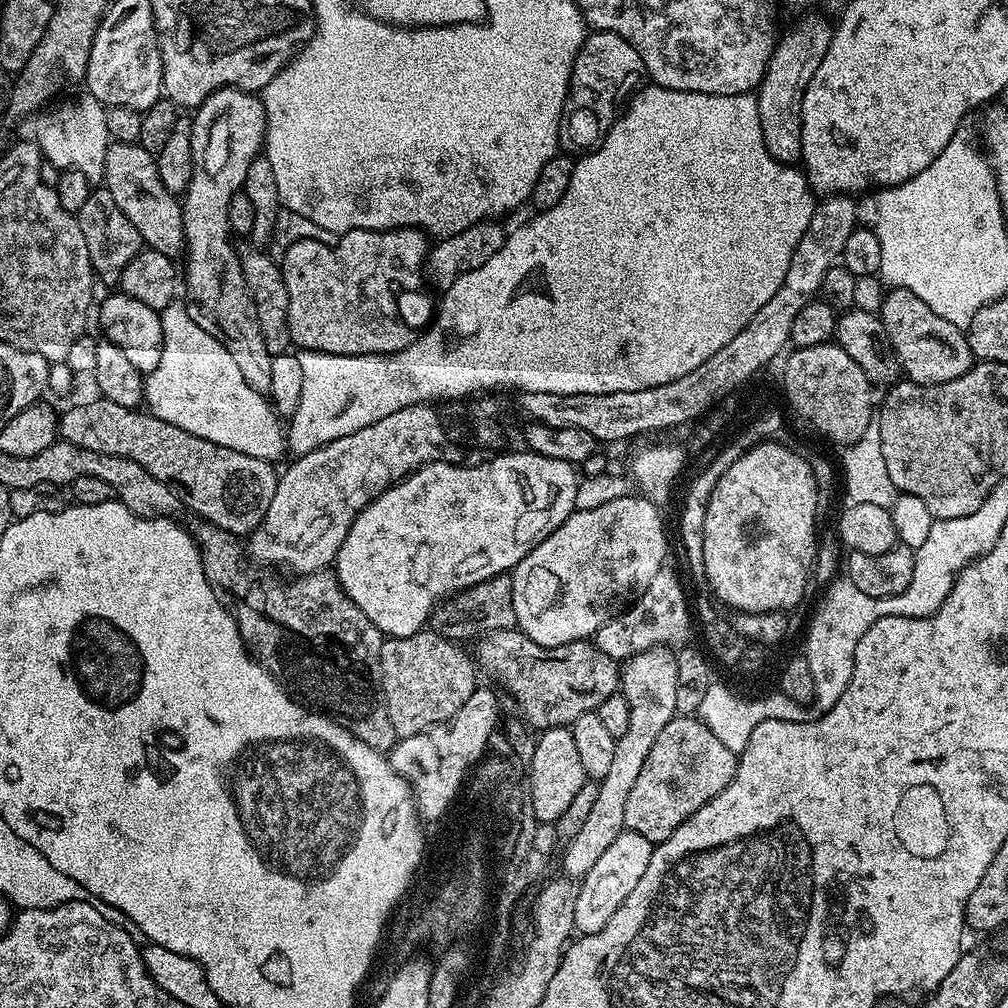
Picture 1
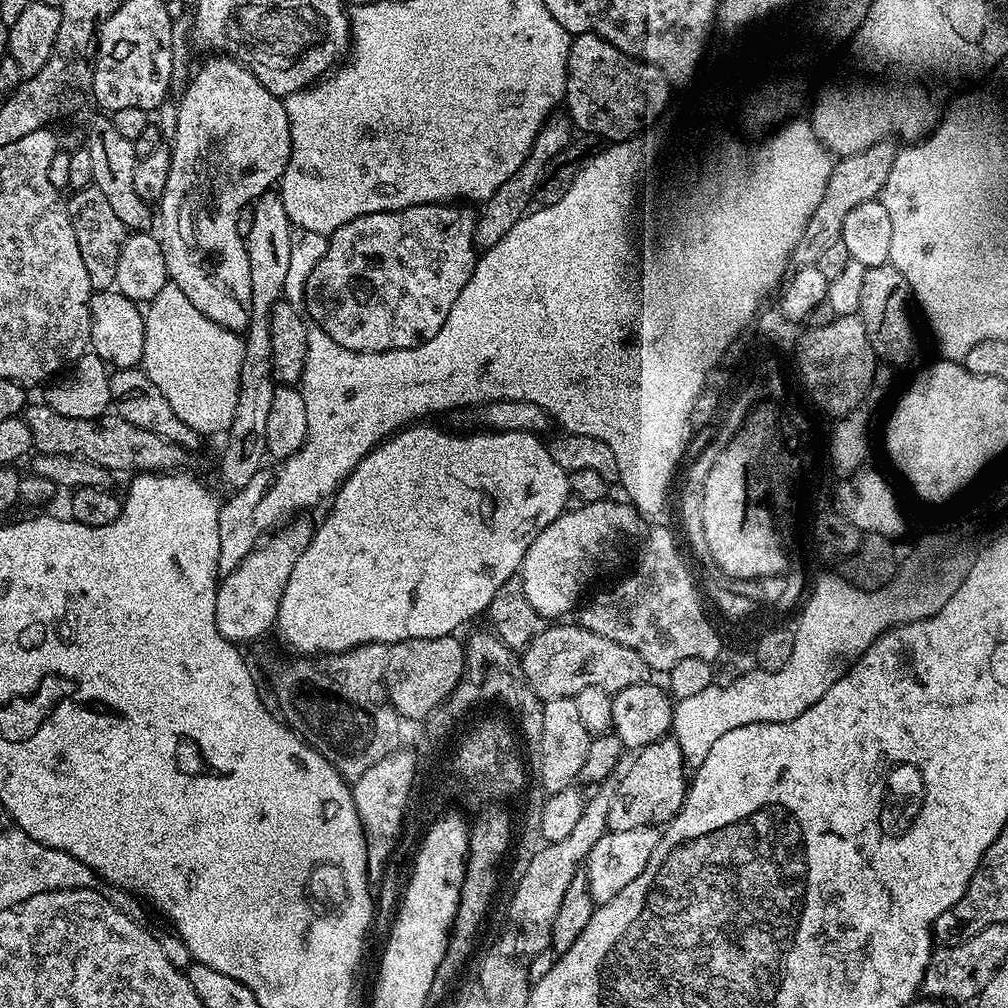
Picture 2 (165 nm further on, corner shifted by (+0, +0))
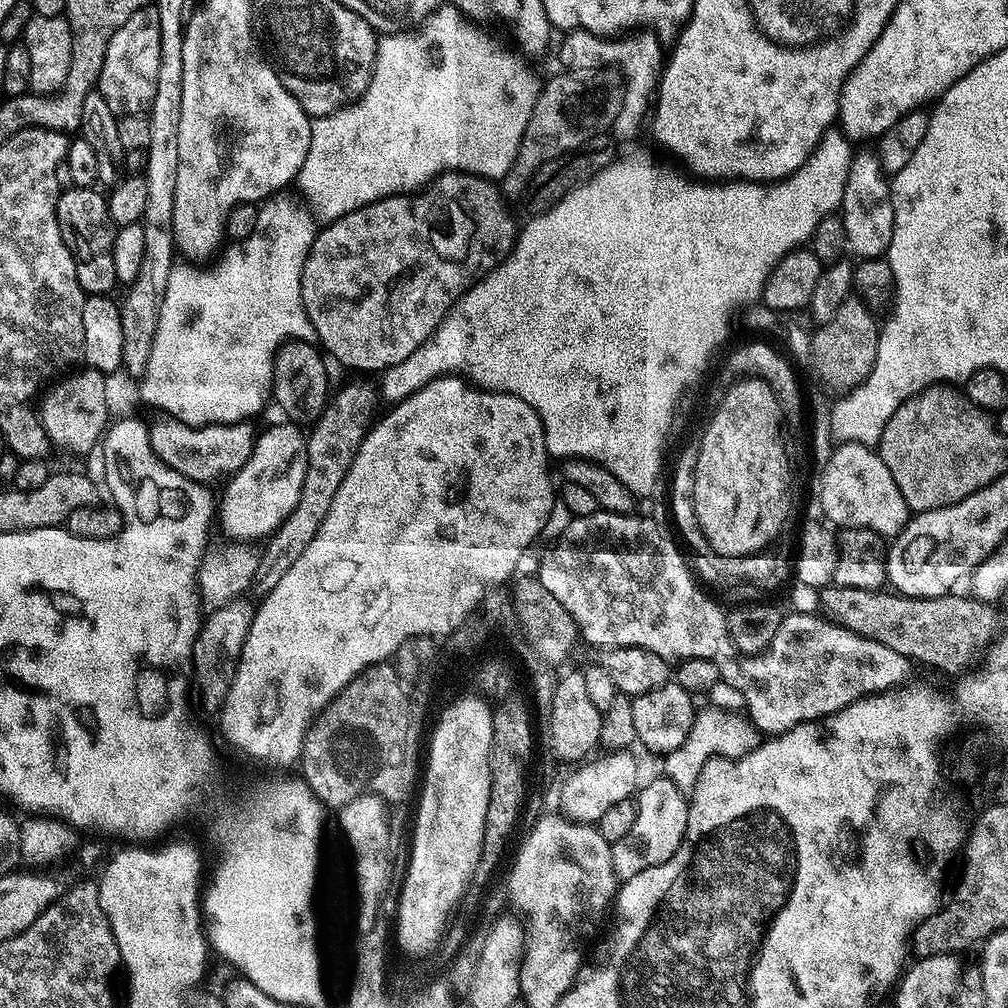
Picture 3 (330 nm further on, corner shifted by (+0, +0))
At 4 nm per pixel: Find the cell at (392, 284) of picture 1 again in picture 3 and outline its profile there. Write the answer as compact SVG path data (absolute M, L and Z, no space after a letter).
M441 172L423 190L387 196L344 216L335 217L325 228L321 227L309 248L301 278L302 302L305 303L306 314L316 331L319 347L329 357L332 355L338 363L345 364L348 368L357 368L360 371L357 373L360 374L372 374L368 372L380 374L385 368L402 362L402 358L410 358L410 354L414 354L414 350L418 350L418 346L425 344L434 334L434 330L438 330L438 326L444 321L453 304L476 281L481 280L488 272L493 272L512 253L518 235L518 223L516 224L511 210L504 203L506 200L501 189L493 181L485 180L483 176L475 176L469 172Z

